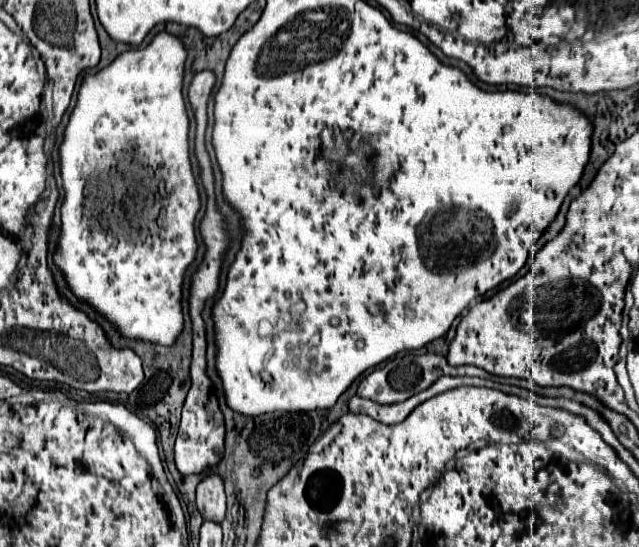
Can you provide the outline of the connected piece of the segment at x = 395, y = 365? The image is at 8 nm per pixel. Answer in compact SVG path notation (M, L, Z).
M399 352L391 360L387 360L381 368L375 368L369 376L359 382L357 396L373 400L377 404L393 404L411 398L413 394L429 388L437 378L437 354L413 354L413 352Z

